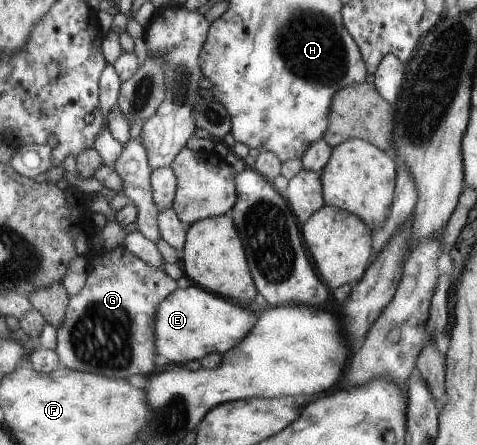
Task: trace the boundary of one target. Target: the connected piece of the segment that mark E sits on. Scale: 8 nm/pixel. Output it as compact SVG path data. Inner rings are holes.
M191 283L187 288L176 289L161 301L155 321L157 350L175 365L202 360L209 353L224 355L249 336L258 318L256 311L250 311L248 315L248 307L244 309L240 304L230 303L229 299Z

